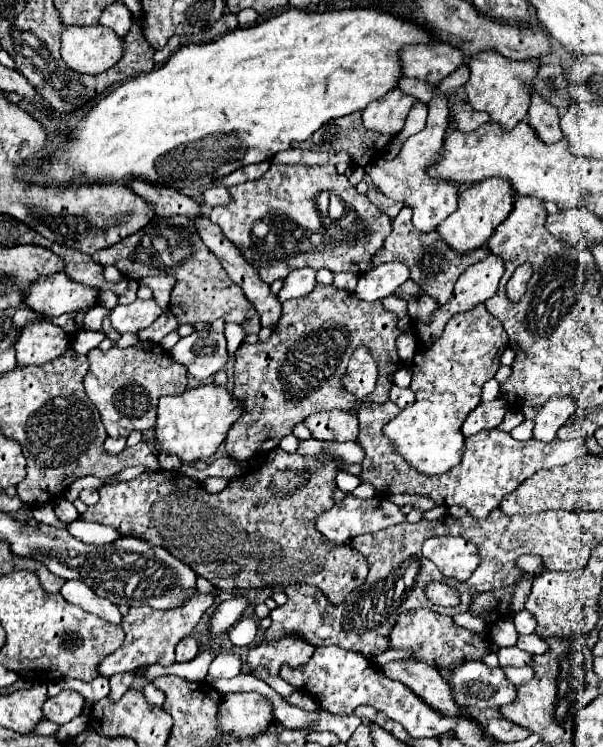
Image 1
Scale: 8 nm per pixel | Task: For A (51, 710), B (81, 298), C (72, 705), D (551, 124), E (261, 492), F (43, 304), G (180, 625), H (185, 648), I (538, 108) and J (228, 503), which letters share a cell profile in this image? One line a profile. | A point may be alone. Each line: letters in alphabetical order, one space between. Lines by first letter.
A C
B F
D I
E J
G
H

